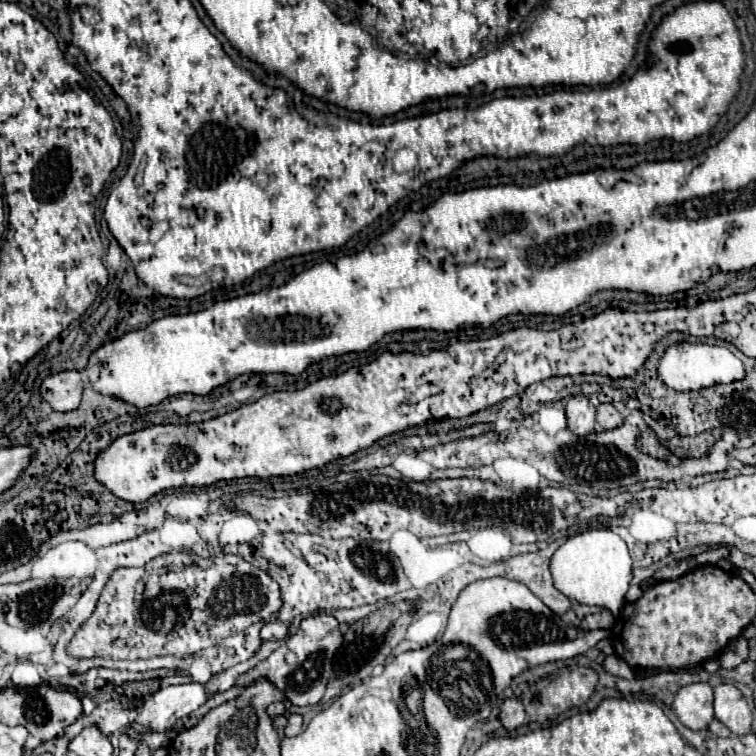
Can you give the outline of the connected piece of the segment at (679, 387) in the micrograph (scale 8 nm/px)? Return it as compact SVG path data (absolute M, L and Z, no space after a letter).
M682 341L678 345L668 345L658 361L658 379L672 387L674 391L696 391L702 387L710 387L714 383L732 383L742 377L744 377L742 361L722 345Z

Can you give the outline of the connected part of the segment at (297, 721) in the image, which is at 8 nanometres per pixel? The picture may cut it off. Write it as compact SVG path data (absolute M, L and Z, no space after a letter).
M288 715L288 725L284 729L284 735L294 737L298 733L302 733L302 717L300 715Z

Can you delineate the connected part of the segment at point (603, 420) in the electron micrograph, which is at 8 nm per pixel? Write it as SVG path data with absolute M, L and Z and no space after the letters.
M602 403L602 405L598 407L596 421L598 421L598 427L600 427L600 429L614 429L614 427L618 427L624 419L622 419L622 415L618 413L618 409L616 409L614 405Z

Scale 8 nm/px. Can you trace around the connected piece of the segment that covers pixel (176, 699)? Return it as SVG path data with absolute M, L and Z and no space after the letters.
M186 683L186 685L168 685L158 689L154 695L150 695L138 717L136 727L130 729L134 735L140 729L152 729L152 731L166 731L174 727L174 723L198 707L202 707L208 699L212 699L214 693L206 689L202 683Z

